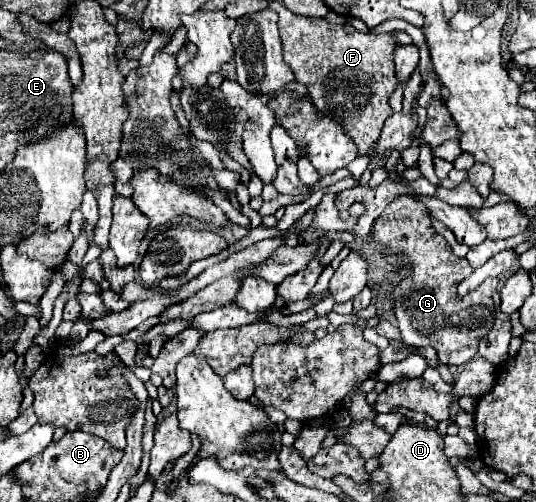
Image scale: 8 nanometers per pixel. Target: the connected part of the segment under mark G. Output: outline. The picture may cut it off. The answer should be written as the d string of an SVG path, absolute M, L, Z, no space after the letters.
M398 196L392 204L388 204L376 220L372 234L374 240L384 246L388 256L402 256L410 264L410 276L390 288L402 340L416 348L436 348L440 362L446 366L462 366L470 362L478 352L478 342L494 326L492 294L498 286L498 278L490 278L486 284L480 284L474 292L470 292L470 296L458 300L456 286L468 276L472 266L466 258L454 256L444 236L432 228L426 206L418 204L412 196Z

